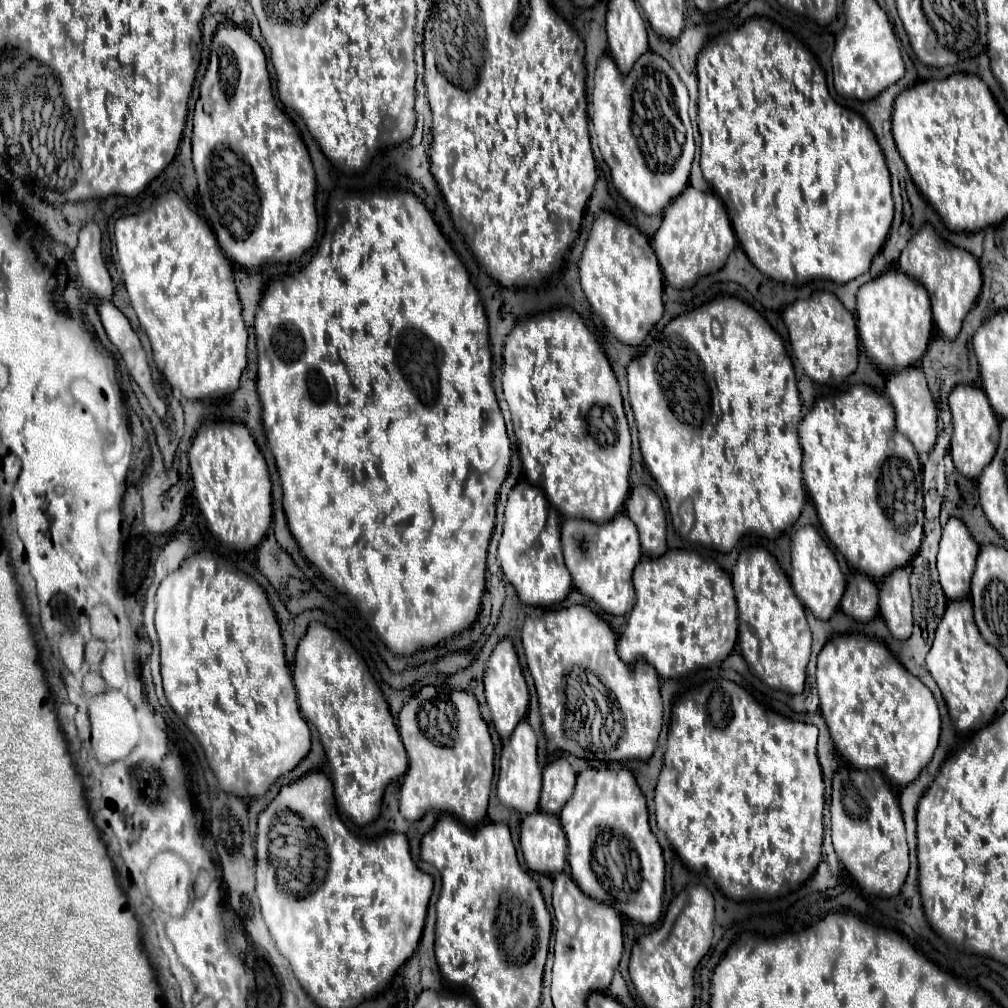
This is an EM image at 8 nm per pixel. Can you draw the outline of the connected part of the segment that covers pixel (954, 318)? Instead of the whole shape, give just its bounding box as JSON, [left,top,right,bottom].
[898,223,982,339]

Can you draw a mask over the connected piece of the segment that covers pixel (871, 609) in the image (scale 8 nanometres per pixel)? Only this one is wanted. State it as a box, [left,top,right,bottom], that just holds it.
[840,573,878,623]

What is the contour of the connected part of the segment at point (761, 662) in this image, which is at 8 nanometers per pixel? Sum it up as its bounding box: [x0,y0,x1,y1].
[732,547,812,695]

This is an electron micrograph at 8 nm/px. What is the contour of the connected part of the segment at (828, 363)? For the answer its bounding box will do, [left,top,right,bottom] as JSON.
[782,290,860,385]

